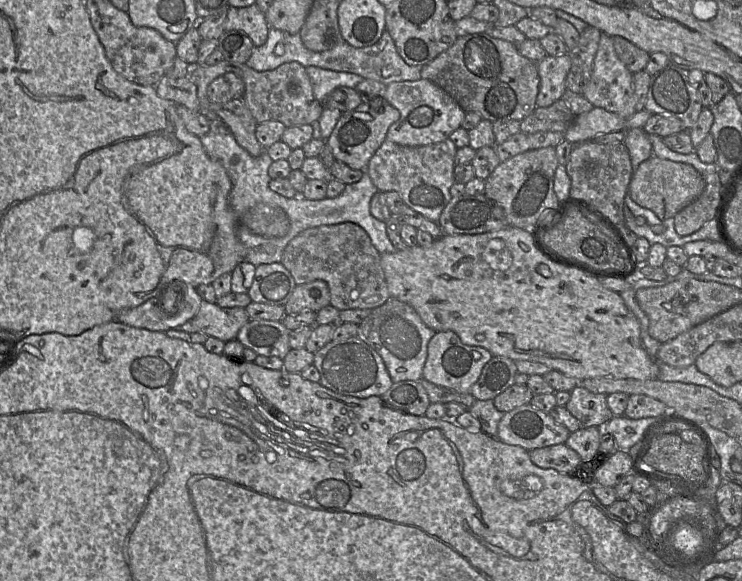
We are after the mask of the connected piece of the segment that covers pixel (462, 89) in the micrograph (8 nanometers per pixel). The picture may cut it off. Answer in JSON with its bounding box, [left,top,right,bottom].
[421,32,537,123]

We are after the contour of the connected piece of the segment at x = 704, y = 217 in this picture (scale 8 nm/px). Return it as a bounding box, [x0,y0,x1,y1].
[674,173,725,236]

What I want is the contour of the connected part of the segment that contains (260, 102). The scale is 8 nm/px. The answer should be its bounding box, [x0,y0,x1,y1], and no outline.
[189,60,324,157]

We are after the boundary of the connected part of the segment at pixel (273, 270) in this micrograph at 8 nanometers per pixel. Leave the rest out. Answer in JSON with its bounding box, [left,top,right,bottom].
[248,262,296,306]

